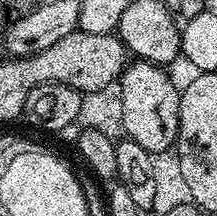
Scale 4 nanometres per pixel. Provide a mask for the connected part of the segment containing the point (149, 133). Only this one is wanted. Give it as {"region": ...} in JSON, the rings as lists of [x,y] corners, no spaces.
{"region":[[[133,59],[125,67],[118,81],[118,93],[122,102],[122,122],[127,139],[138,142],[148,152],[167,152],[176,143],[180,125],[181,89],[167,76],[159,64]]]}

